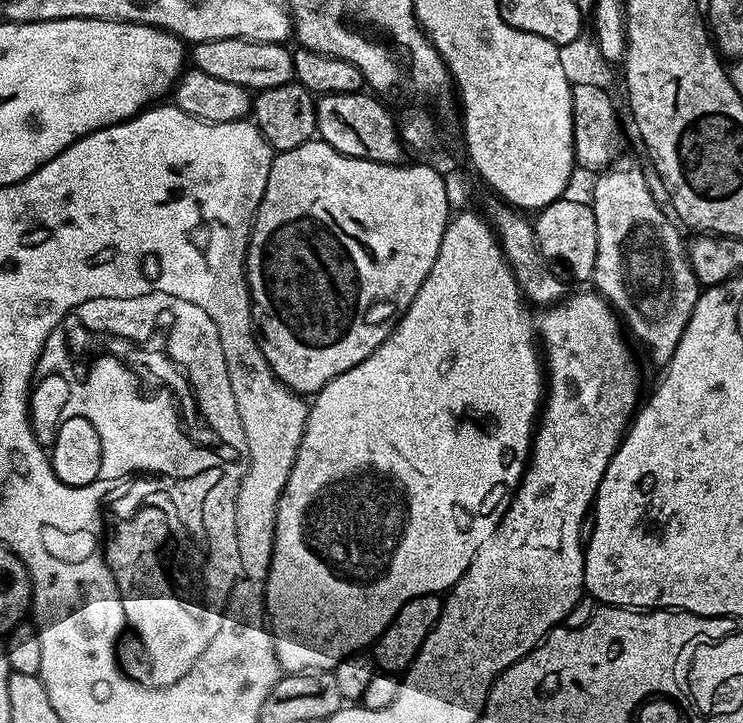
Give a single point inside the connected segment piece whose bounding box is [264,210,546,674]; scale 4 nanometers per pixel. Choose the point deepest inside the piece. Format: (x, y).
(408, 462)

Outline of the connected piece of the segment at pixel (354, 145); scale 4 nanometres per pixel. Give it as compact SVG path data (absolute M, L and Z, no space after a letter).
M364 90L354 94L319 97L316 100L316 131L319 139L347 156L373 160L379 164L401 163L403 156L400 155L406 152L406 148L400 138L398 120L388 113L383 102L383 99Z

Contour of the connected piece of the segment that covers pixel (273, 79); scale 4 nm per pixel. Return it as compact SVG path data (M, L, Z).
M243 38L201 40L191 45L190 64L202 70L202 74L211 74L213 78L222 78L225 82L234 82L249 90L277 88L294 80L292 52L286 49L284 44L254 42Z

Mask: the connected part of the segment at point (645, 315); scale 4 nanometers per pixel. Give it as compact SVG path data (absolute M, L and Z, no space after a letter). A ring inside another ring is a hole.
M624 159L613 160L609 167L595 177L596 185L592 188L590 203L598 226L598 254L591 283L595 291L607 300L630 336L632 331L631 339L641 340L645 350L652 355L653 362L664 366L674 354L686 330L686 322L690 322L690 314L694 314L694 306L700 297L702 285L692 273L685 241L680 241L681 229L673 223L667 211L664 213L656 205L652 188L648 185L643 170L634 161Z

